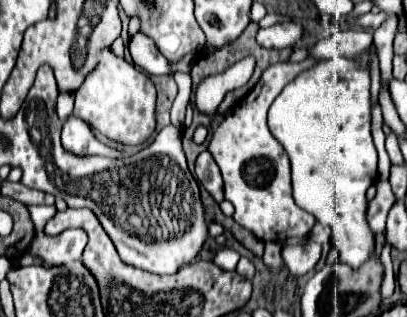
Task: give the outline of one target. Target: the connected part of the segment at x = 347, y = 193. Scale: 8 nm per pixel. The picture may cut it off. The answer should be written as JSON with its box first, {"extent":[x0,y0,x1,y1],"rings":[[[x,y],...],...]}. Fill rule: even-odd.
{"extent":[267,58,377,268],"rings":[[[331,58],[319,60],[295,80],[291,80],[269,108],[267,124],[271,134],[279,140],[291,160],[291,184],[295,204],[313,214],[317,222],[329,224],[333,234],[331,242],[341,252],[341,262],[359,268],[373,250],[373,232],[367,224],[365,210],[367,188],[377,180],[377,150],[371,136],[371,80],[369,70],[361,68],[357,60]]]}

